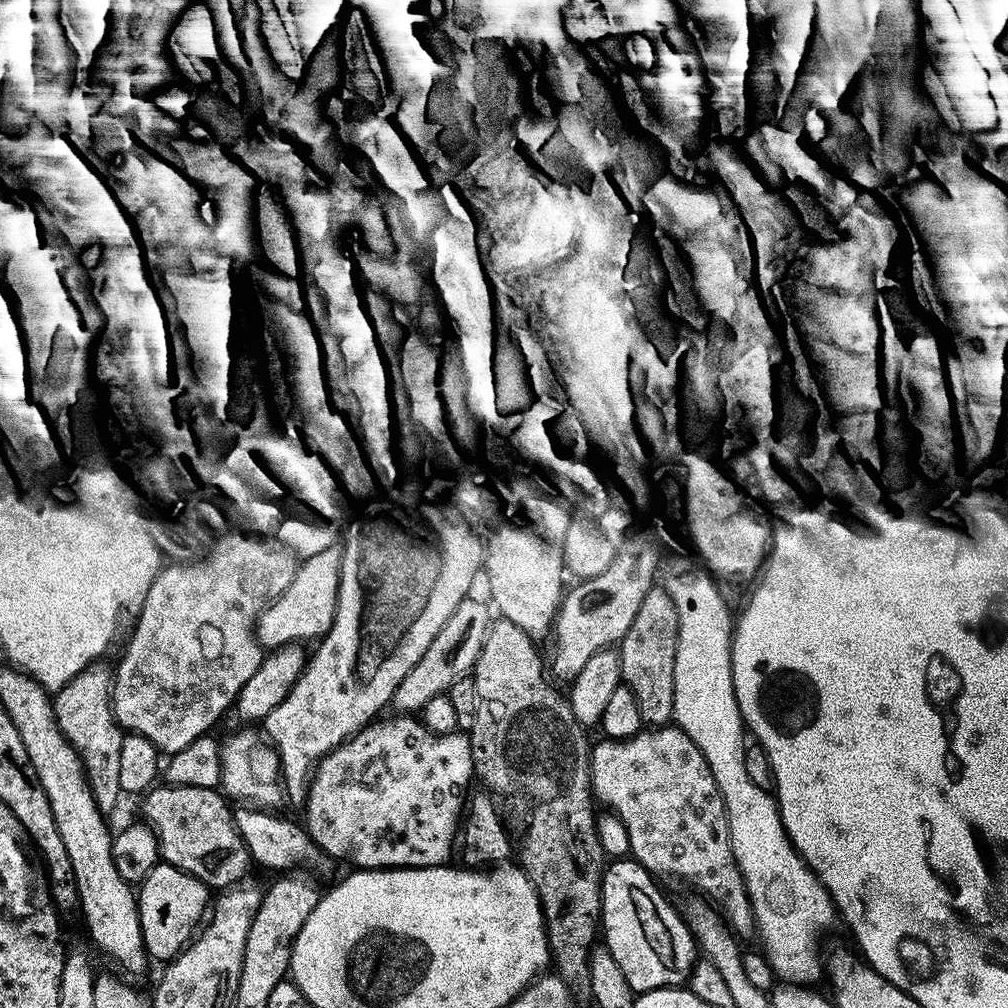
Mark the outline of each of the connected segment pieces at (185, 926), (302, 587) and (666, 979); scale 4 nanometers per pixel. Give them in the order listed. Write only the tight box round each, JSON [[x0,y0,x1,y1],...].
[[138,862,210,961],[255,546,341,650],[601,858,698,994]]

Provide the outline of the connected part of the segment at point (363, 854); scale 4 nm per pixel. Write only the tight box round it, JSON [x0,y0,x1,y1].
[302,714,474,870]

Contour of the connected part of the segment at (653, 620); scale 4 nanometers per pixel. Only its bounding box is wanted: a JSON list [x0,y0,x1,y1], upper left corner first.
[618,588,678,727]

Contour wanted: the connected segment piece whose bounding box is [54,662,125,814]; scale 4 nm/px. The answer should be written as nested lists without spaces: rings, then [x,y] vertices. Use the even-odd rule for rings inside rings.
[[[93,662],[54,696],[56,721],[62,734],[72,744],[84,764],[84,777],[100,811],[108,814],[122,798],[118,770],[121,769],[121,749],[125,733],[112,713],[113,669],[104,662]]]

